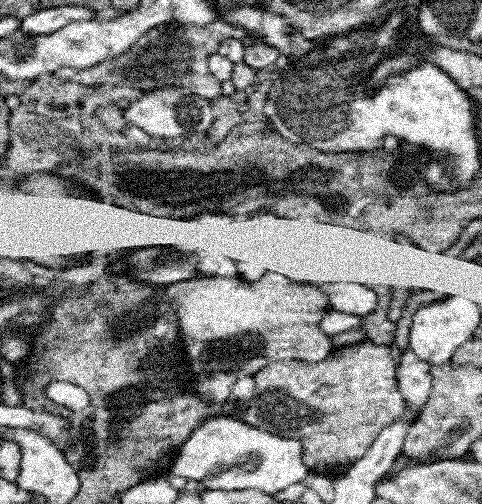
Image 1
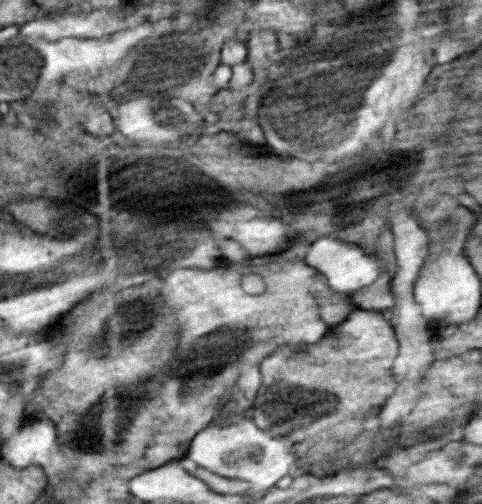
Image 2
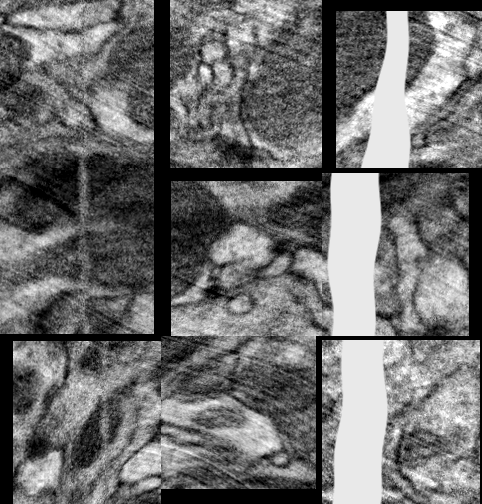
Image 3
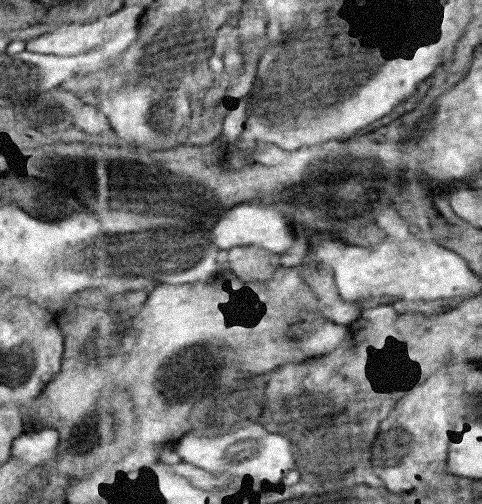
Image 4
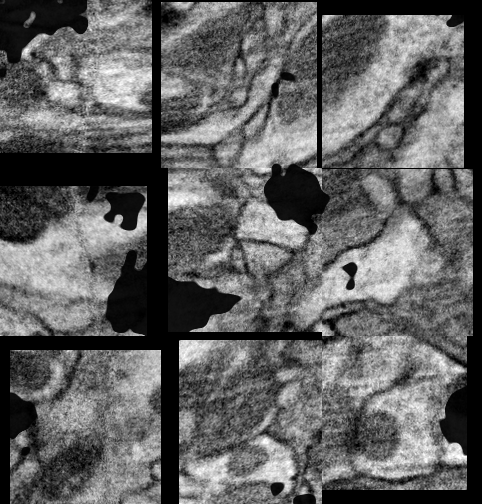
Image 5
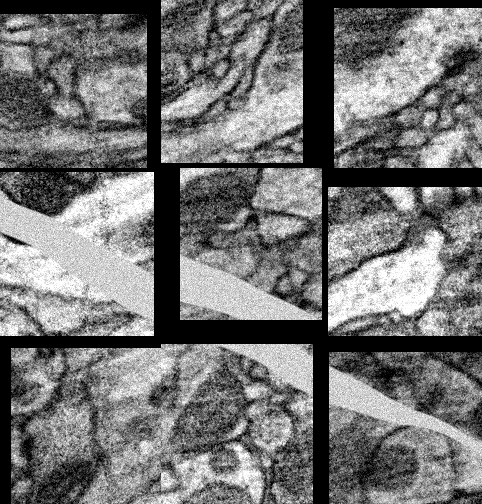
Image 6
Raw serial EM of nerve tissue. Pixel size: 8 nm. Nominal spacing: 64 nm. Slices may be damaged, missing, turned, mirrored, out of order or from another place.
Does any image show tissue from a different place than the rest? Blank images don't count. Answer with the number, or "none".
none

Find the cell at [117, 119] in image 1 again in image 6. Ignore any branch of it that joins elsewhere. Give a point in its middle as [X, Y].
[64, 107]

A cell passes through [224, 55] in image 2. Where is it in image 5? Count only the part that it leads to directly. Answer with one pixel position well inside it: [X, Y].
[254, 38]

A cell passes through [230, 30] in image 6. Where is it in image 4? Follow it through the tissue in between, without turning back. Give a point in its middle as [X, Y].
[233, 59]

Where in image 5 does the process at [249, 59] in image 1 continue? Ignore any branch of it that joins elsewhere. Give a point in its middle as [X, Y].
[275, 18]

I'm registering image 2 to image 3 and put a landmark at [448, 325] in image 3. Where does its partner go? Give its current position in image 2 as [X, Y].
[451, 317]

